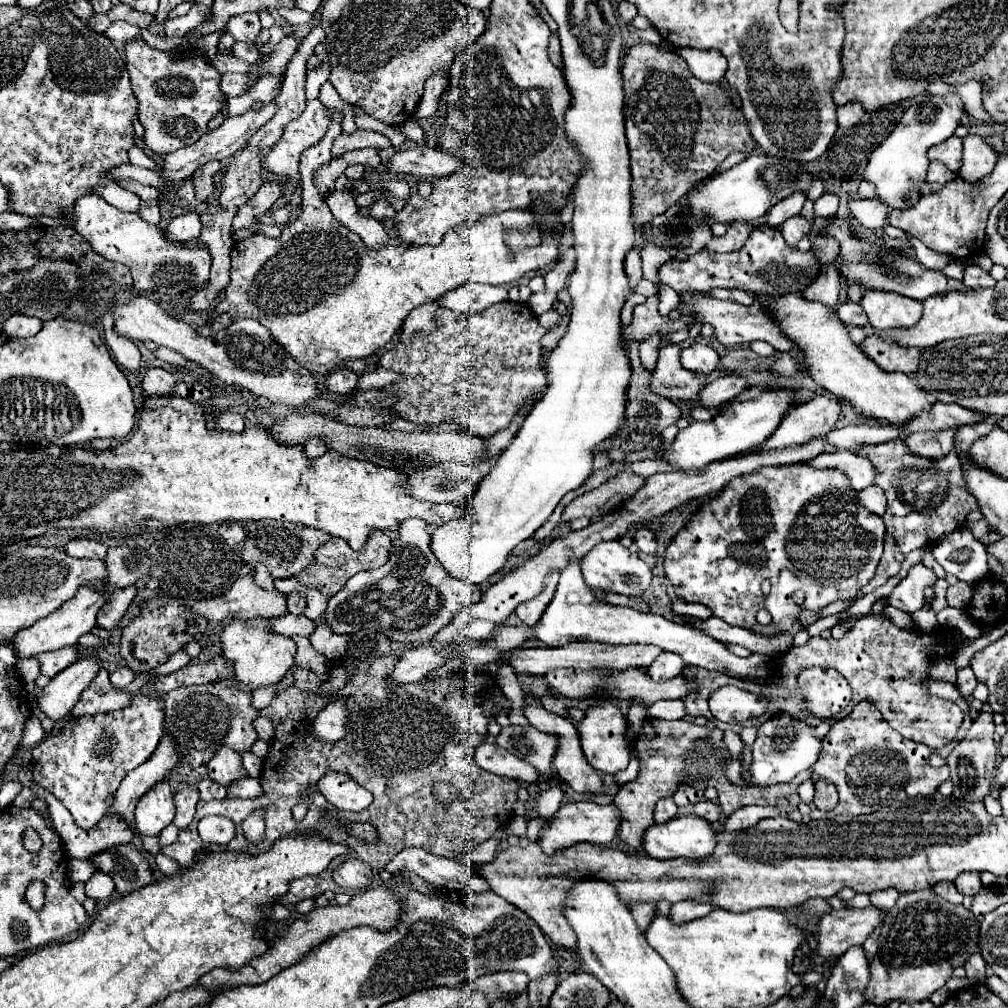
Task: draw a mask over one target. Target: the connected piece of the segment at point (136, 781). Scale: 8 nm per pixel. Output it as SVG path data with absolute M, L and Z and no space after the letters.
M163 733L153 755L143 765L129 771L127 777L121 781L121 787L117 789L115 801L111 805L111 813L121 815L131 827L135 827L133 811L135 811L137 801L155 783L167 779L177 765L179 765L179 757L173 745L173 737L169 737L169 733Z

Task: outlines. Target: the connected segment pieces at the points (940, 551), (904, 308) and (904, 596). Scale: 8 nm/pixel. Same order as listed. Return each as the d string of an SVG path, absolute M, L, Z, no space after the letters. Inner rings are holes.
M967 527L949 533L949 537L941 537L941 541L933 545L931 555L945 573L951 573L967 583L981 581L989 573L985 545L975 539Z
M867 291L861 307L875 329L913 327L923 313L923 303L889 291Z
M913 565L907 576L895 585L895 589L891 591L891 595L885 601L874 603L871 612L879 614L887 605L891 605L891 607L897 607L911 615L911 613L923 609L925 589L933 587L935 581L937 581L937 575L931 569L927 569L925 565Z

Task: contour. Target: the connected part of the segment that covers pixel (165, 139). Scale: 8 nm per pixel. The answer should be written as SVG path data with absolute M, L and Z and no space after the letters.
M135 39L127 43L127 69L131 75L133 93L139 103L137 117L145 129L143 143L157 155L165 155L185 145L197 143L199 137L207 131L209 119L213 119L221 109L221 73L205 59L163 53L151 49L143 39Z

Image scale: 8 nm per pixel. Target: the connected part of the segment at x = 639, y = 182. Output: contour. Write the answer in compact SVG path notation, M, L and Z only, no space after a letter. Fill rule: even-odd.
M637 41L623 63L623 79L625 79L625 129L631 153L631 213L633 223L637 227L645 227L653 221L655 215L665 213L671 205L675 205L689 189L715 173L715 169L723 163L723 159L735 151L751 153L757 143L753 141L747 121L741 111L731 111L731 99L725 89L717 83L703 83L689 71L683 57L675 51L665 51L661 45L653 45L647 41Z

